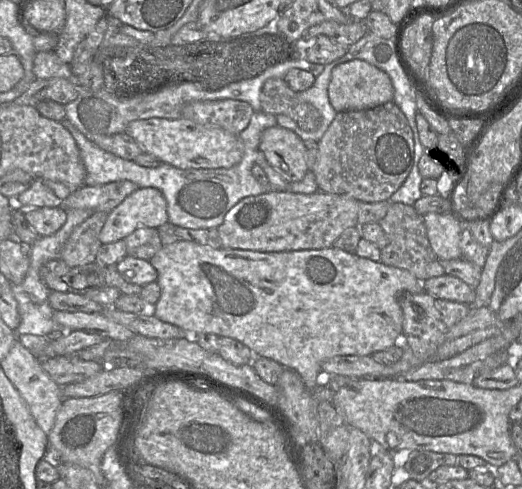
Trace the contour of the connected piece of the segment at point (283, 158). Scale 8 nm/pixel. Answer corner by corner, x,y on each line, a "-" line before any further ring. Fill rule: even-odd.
276,125
265,129
259,150
288,183
301,181
308,172
304,141
293,131

